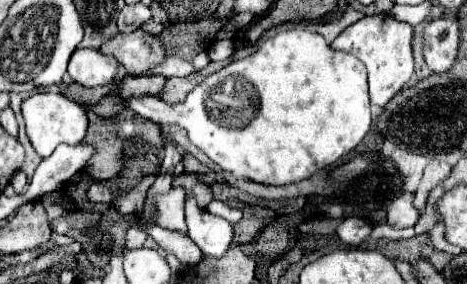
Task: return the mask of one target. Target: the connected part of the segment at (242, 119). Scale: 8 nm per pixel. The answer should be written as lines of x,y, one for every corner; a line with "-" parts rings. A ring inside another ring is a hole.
308,22
272,27
256,43
236,50
232,54
233,61
198,84
184,102
168,104
158,96
144,96
128,98
126,104
158,126
178,124
184,128
190,142
234,178
248,178
268,186
306,180
350,154
370,130
370,100
364,64
350,54
330,48
320,34
308,30

